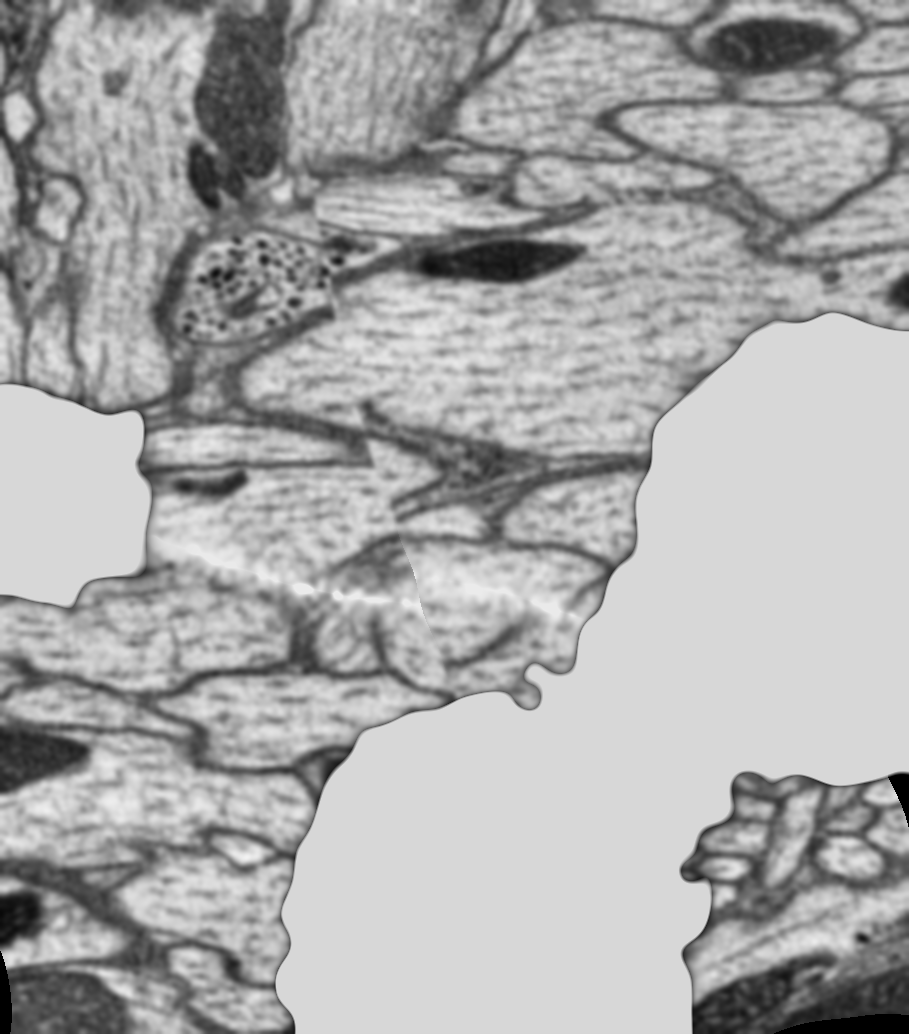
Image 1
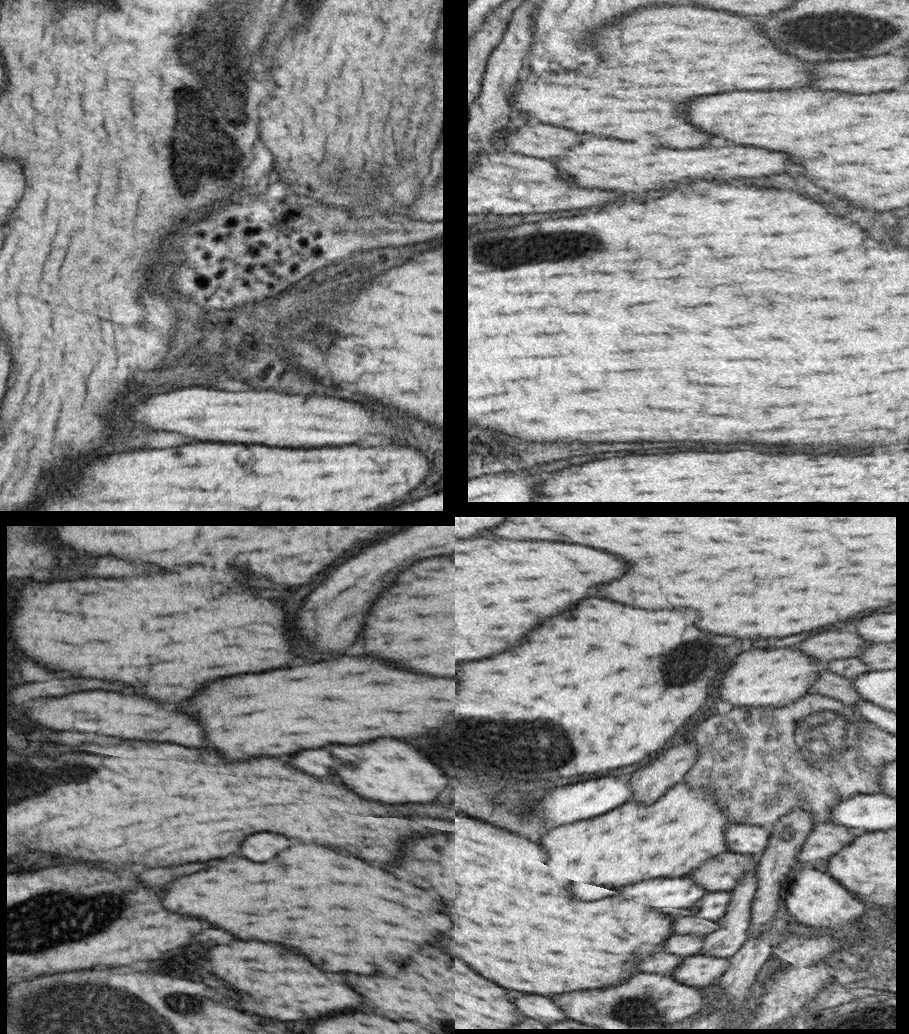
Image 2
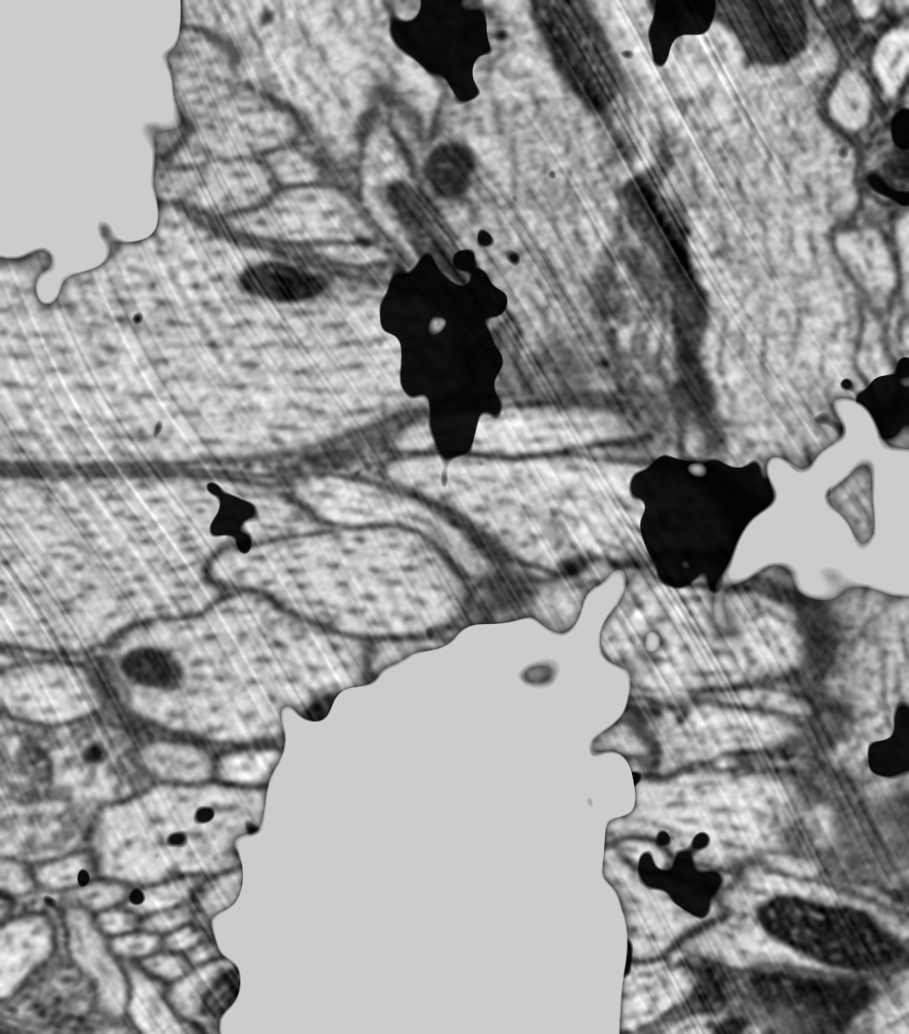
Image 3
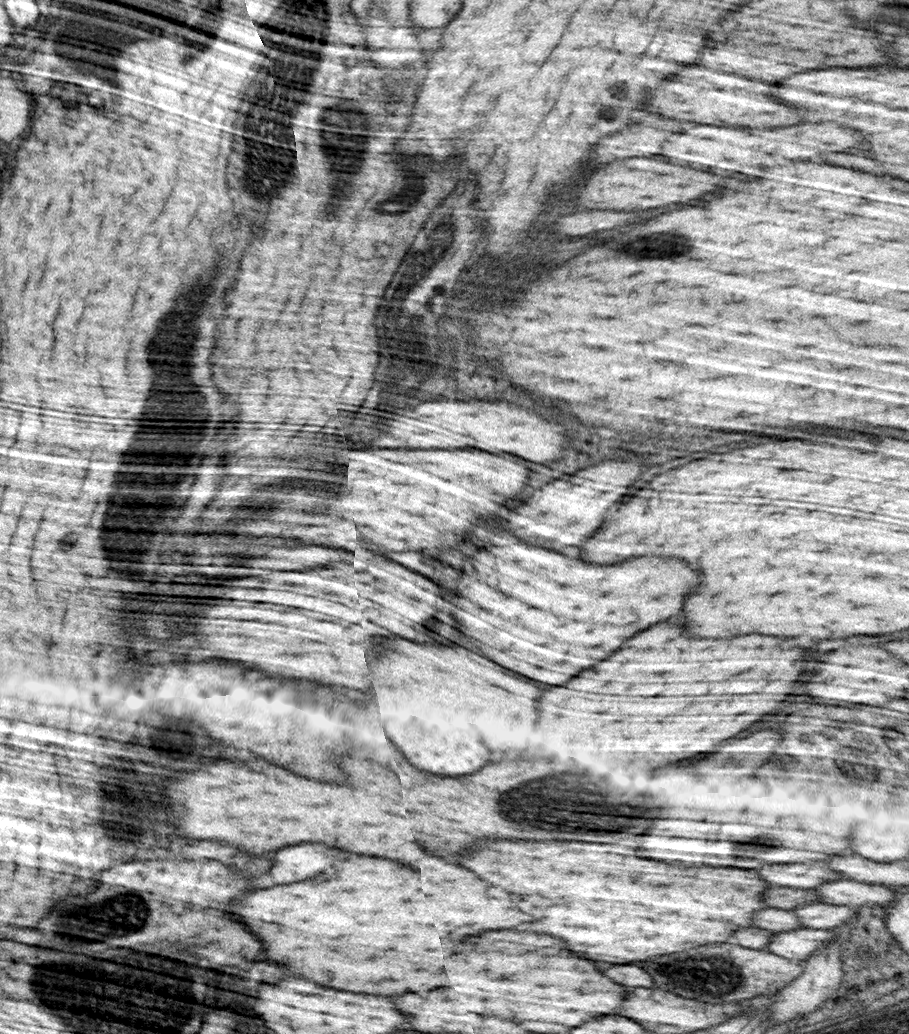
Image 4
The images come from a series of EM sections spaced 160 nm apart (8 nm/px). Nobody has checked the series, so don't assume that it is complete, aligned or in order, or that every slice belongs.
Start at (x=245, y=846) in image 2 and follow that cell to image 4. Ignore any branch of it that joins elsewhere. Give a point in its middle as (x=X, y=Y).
(x=297, y=863)

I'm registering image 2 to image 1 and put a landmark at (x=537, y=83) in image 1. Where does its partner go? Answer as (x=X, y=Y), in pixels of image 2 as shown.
(x=563, y=62)

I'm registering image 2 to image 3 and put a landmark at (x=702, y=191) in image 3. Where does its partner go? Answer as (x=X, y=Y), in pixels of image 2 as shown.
(x=154, y=163)

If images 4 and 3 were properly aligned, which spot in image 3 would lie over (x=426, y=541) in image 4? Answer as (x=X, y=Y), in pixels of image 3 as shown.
(x=466, y=537)

